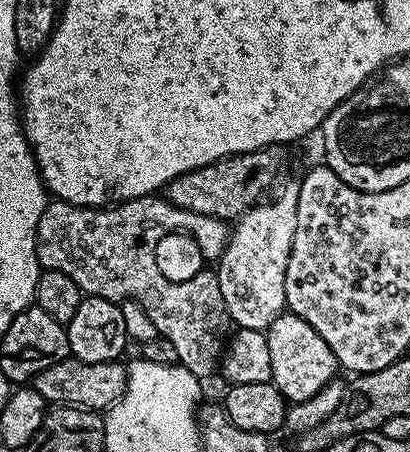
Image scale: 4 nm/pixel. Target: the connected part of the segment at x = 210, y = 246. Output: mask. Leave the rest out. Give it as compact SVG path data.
M146 195L110 207L78 207L62 201L48 202L37 225L35 248L40 268L60 271L65 273L65 277L73 277L84 296L96 295L118 303L134 299L140 303L156 332L174 344L180 366L188 369L194 376L206 379L218 368L231 325L230 315L224 305L224 298L221 297L218 276L214 272L203 271L183 282L169 281L162 276L156 263L157 242L173 231L185 231L187 235L193 236L203 259L209 263L218 262L224 253L227 240L230 239L230 228L224 220L173 206L166 197Z

